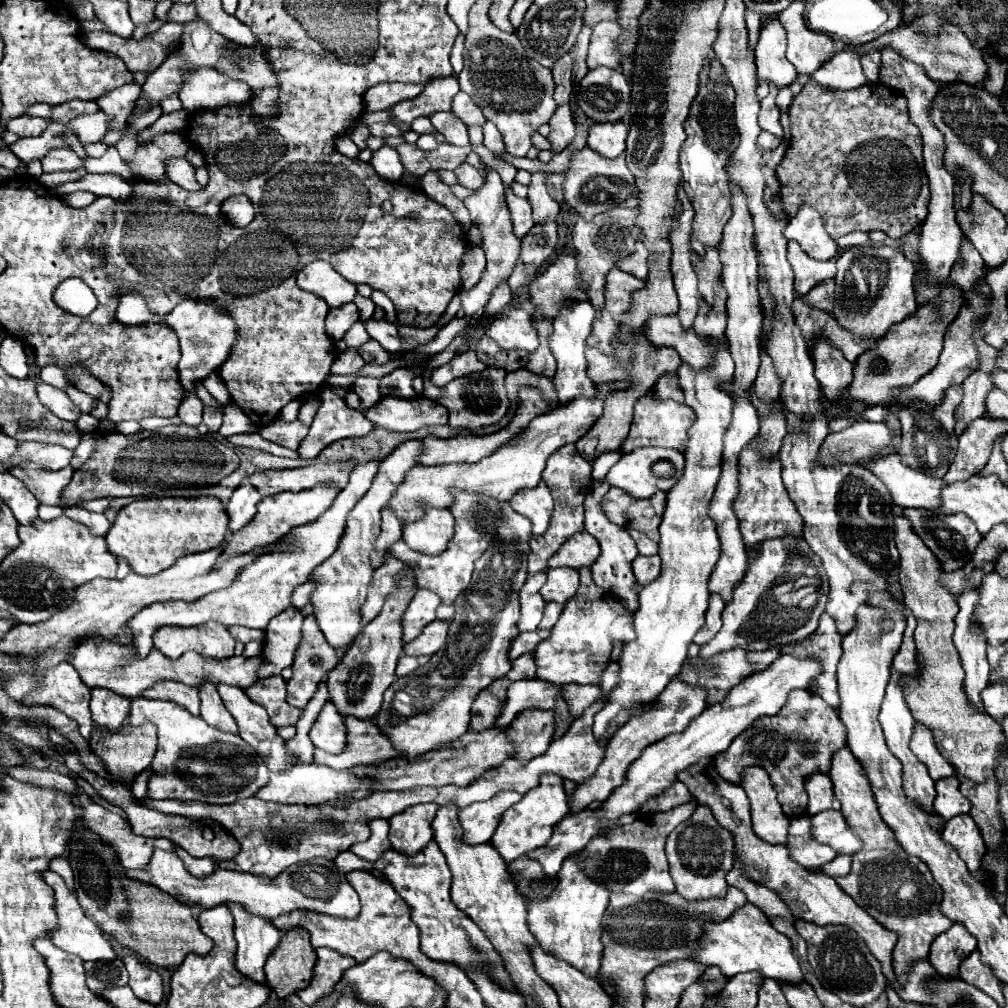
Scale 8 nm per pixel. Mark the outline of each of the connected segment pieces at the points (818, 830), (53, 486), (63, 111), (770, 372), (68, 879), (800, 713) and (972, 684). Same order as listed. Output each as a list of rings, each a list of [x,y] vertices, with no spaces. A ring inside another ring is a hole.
[[[824,810],[812,818],[812,838],[820,844],[830,844],[836,854],[856,854],[862,842],[848,828],[842,812]]]
[[[22,464],[14,468],[10,474],[20,478],[26,488],[42,502],[48,506],[64,506],[62,502],[62,492],[70,484],[72,470],[40,470],[36,464]]]
[[[72,100],[72,102],[64,102],[52,108],[52,116],[46,118],[48,122],[52,120],[72,120],[80,114],[92,114],[98,112],[100,106],[96,102],[82,102],[82,100]]]
[[[762,352],[762,364],[760,364],[760,370],[758,370],[758,378],[754,382],[756,394],[760,394],[760,400],[778,400],[780,384],[782,382],[774,372],[772,358],[766,352]]]
[[[62,856],[62,858],[52,860],[52,862],[50,862],[50,870],[52,870],[52,872],[56,872],[56,874],[60,874],[60,876],[64,878],[66,886],[68,886],[70,890],[74,890],[74,876],[72,876],[72,868],[70,868],[70,864],[68,864],[68,860],[66,860],[64,856]]]
[[[794,690],[788,696],[786,706],[776,716],[766,716],[756,720],[748,730],[744,730],[726,752],[718,754],[716,770],[724,780],[740,784],[740,774],[748,766],[764,766],[776,788],[778,802],[788,818],[800,818],[804,814],[806,792],[804,782],[808,776],[820,772],[830,772],[830,762],[836,750],[844,748],[846,732],[844,724],[834,708],[830,708],[820,696],[808,690]]]
[[[968,590],[958,598],[960,612],[956,616],[956,630],[954,630],[954,644],[960,654],[960,664],[966,672],[964,678],[964,690],[972,706],[982,708],[980,704],[980,692],[988,686],[990,676],[990,664],[986,660],[986,644],[984,634],[978,630],[976,624],[972,624],[972,614],[978,602],[978,592]]]

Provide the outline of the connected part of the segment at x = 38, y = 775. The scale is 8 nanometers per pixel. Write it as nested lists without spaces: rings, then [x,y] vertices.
[[[12,768],[8,770],[10,776],[14,776],[16,780],[22,782],[30,782],[30,784],[38,784],[38,786],[54,786],[66,792],[74,792],[76,790],[76,782],[72,776],[60,774],[60,772],[52,772],[52,770],[36,770],[36,768]]]

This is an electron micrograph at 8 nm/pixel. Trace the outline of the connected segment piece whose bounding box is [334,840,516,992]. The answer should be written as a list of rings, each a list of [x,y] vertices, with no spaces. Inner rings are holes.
[[[434,840],[432,844],[428,844],[428,848],[424,848],[424,852],[418,852],[416,856],[400,856],[400,852],[386,850],[376,862],[368,862],[368,860],[358,858],[354,852],[342,852],[334,862],[336,862],[336,868],[344,874],[354,872],[354,870],[364,870],[364,872],[380,870],[382,874],[386,874],[386,878],[396,888],[396,892],[412,908],[412,920],[416,922],[420,930],[420,948],[428,958],[454,962],[456,966],[464,970],[486,968],[504,990],[516,992],[516,986],[510,980],[490,940],[464,912],[460,912],[460,908],[456,908],[456,904],[452,904],[448,864],[444,864],[444,854],[440,852],[440,848],[436,848]]]

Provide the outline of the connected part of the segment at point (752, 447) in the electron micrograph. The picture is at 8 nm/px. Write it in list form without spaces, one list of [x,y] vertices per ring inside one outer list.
[[[752,440],[740,454],[740,462],[738,462],[740,496],[736,496],[736,504],[732,504],[732,510],[736,512],[736,518],[740,520],[740,534],[744,536],[748,562],[752,562],[752,548],[756,548],[756,544],[760,544],[768,538],[784,538],[784,536],[802,538],[802,530],[804,530],[804,520],[800,520],[800,514],[796,512],[792,500],[788,498],[788,492],[782,484],[780,460],[778,458],[774,458],[770,462],[760,460],[758,452],[756,452],[758,442],[760,440]]]

